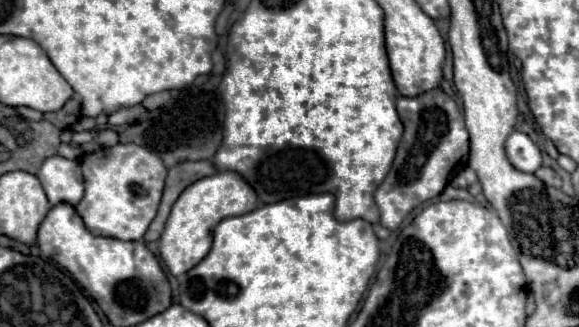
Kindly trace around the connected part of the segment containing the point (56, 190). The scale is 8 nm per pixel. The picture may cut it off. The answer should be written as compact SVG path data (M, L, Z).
M51 156L43 162L37 178L39 178L39 182L41 182L51 204L67 202L67 204L75 206L83 198L83 176L81 176L81 168L79 168L77 160L69 160L63 156Z

